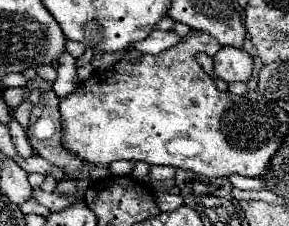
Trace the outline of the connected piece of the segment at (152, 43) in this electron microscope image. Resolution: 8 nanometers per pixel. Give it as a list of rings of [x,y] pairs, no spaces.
[[[152,31],[144,41],[140,41],[140,43],[136,43],[134,45],[134,49],[138,49],[138,51],[142,51],[142,53],[150,53],[150,55],[156,55],[156,53],[160,53],[160,51],[166,51],[168,47],[172,47],[172,45],[176,45],[180,39],[184,39],[184,37],[180,37],[180,35],[176,35],[174,31]]]

